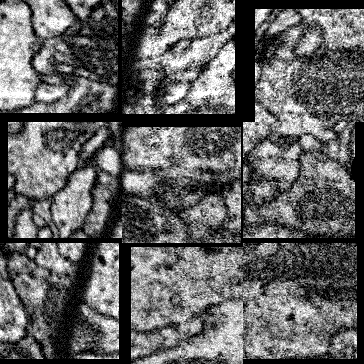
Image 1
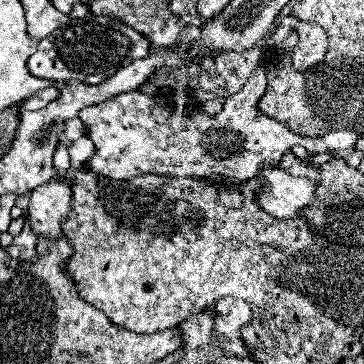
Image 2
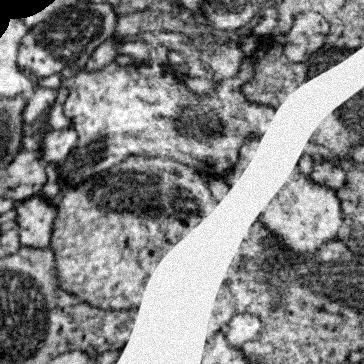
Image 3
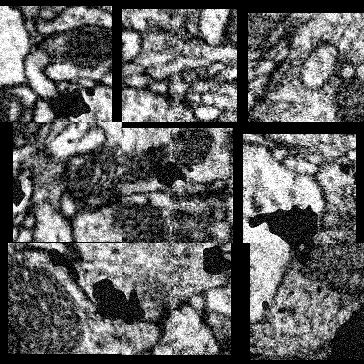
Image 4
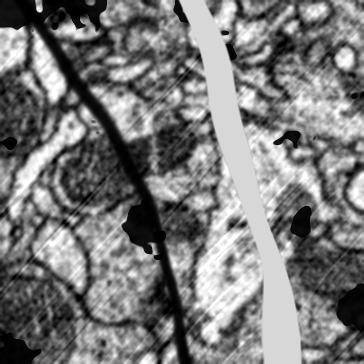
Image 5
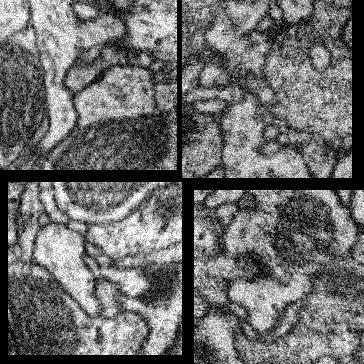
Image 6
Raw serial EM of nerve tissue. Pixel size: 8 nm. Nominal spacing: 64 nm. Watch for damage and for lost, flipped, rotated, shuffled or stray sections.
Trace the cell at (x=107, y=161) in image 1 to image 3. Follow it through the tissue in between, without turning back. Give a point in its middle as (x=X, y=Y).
(x=57, y=146)

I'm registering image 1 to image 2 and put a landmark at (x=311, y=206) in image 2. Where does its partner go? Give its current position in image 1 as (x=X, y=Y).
(x=288, y=201)

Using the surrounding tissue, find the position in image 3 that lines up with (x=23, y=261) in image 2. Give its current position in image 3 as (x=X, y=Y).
(x=9, y=260)

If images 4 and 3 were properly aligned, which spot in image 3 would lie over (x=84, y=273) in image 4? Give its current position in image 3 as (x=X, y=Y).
(x=64, y=270)

